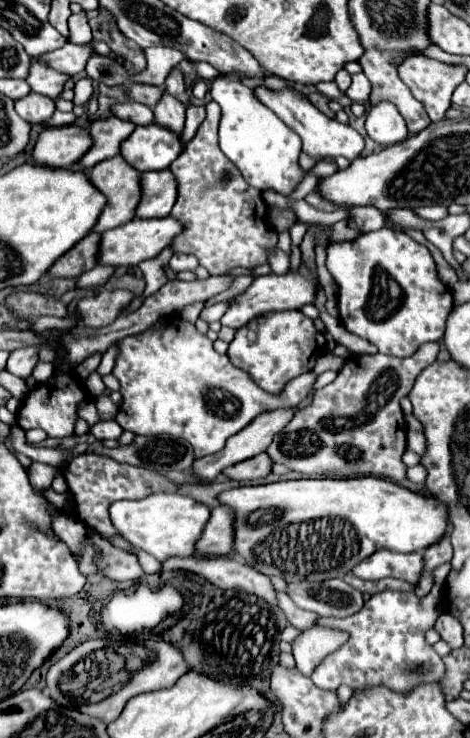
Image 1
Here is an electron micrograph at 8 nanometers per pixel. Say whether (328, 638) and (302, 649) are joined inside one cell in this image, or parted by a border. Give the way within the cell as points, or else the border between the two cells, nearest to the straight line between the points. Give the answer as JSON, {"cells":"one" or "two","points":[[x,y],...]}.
{"cells":"one","points":[[315,639]]}

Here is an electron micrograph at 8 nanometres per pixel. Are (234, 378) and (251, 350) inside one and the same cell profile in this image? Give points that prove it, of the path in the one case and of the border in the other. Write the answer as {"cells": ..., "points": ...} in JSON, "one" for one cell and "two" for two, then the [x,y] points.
{"cells":"two","points":[[226,354],[229,356],[231,363],[235,367],[247,372],[248,376],[261,389],[274,394],[280,393],[291,379],[312,371]]}

